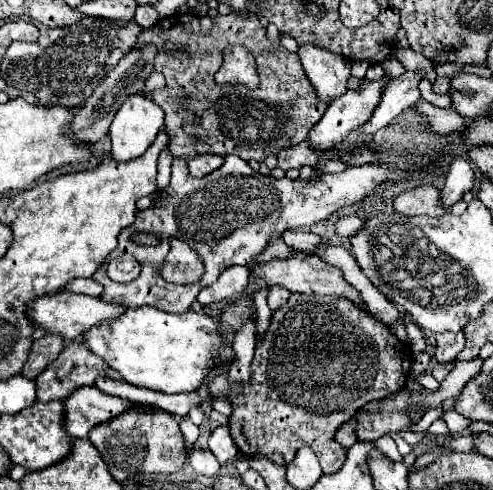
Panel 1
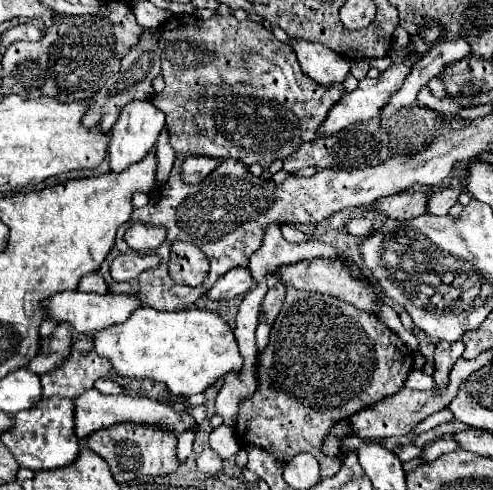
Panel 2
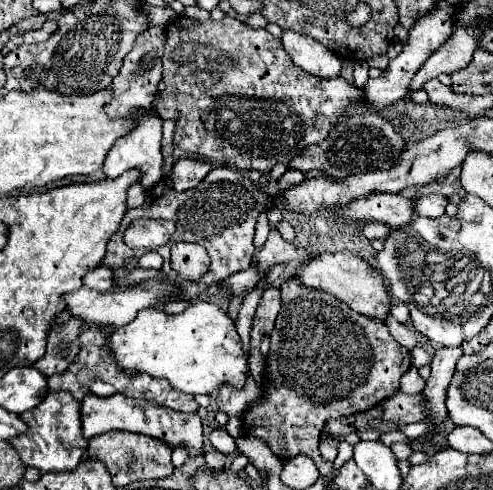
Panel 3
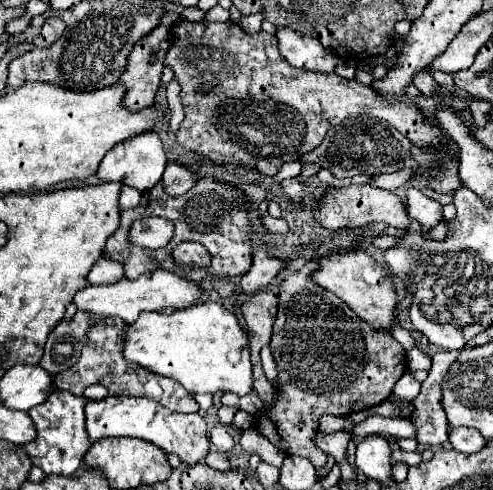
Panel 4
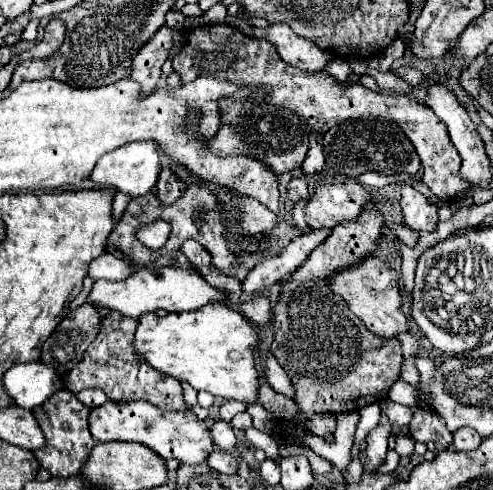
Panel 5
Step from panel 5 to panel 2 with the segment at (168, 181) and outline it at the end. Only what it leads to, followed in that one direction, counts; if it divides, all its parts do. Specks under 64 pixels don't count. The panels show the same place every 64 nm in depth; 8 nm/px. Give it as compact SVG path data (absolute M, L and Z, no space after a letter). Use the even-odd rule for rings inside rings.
M188 156L182 164L182 176L184 182L196 184L204 180L216 166L220 166L218 158L208 158L208 156Z

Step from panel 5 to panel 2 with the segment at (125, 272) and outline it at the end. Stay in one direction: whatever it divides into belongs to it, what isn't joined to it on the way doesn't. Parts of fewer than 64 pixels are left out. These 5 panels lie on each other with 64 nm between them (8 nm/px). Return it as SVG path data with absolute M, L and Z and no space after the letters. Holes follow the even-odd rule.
M88 274L84 278L80 278L78 282L78 290L80 292L94 292L94 294L104 294L106 292L106 282L98 276L98 274Z

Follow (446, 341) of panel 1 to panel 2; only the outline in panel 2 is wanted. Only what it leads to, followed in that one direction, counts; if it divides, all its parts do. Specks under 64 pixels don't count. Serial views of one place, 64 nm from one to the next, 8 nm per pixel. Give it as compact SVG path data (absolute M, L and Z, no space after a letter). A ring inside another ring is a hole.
M444 340L438 342L436 352L434 352L434 366L436 366L434 380L436 380L436 388L444 388L446 380L448 380L448 372L452 370L454 362L462 356L462 352L464 352L464 342L462 340L458 340L454 344L446 344Z

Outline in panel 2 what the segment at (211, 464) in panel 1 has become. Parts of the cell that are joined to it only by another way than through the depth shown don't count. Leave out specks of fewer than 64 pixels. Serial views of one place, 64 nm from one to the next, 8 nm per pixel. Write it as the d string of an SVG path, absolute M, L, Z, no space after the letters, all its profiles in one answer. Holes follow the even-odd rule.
M206 448L206 450L202 450L202 454L196 456L196 466L204 474L216 474L222 470L222 460L220 460L220 456L216 456L216 452Z

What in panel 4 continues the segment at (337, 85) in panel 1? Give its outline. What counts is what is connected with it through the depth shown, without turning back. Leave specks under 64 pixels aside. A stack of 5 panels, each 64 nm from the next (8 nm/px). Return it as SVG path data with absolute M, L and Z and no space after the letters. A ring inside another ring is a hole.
M278 28L276 38L284 60L292 66L324 74L332 74L336 70L336 56L330 50L326 50L316 38L298 34L292 28Z

